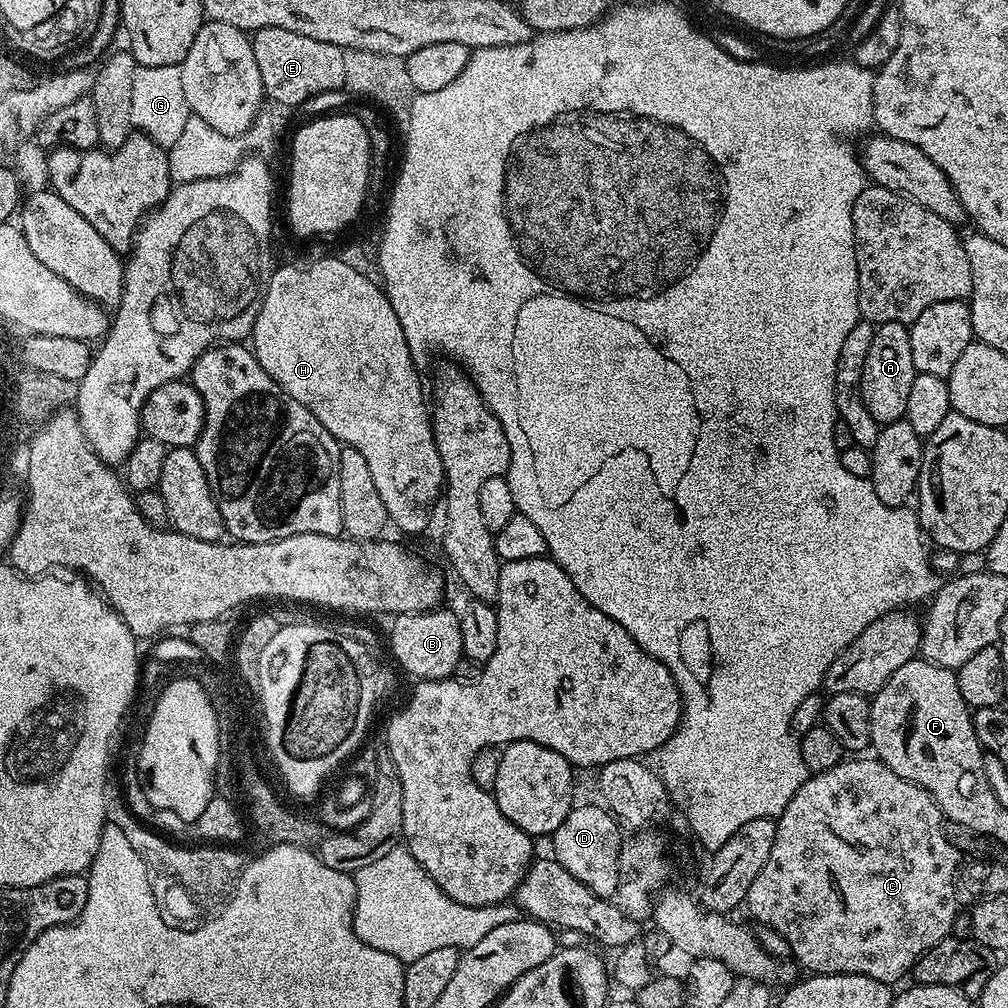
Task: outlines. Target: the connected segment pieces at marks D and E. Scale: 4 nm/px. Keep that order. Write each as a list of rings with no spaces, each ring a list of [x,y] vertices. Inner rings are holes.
[[[577,803],[570,814],[550,837],[551,855],[582,886],[586,886],[603,900],[612,900],[622,881],[620,872],[620,829],[616,816],[608,808],[596,804]]]
[[[264,27],[253,33],[251,37],[255,62],[258,63],[259,73],[265,95],[284,105],[296,106],[312,96],[340,90],[344,84],[344,50],[333,43],[320,42],[318,39],[307,38],[306,35],[295,34],[294,31],[283,30],[281,27]]]

